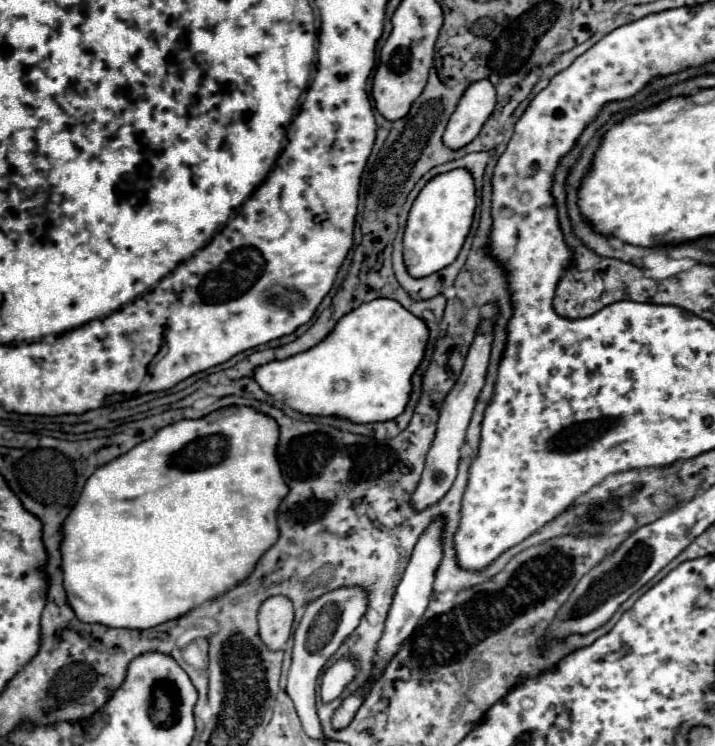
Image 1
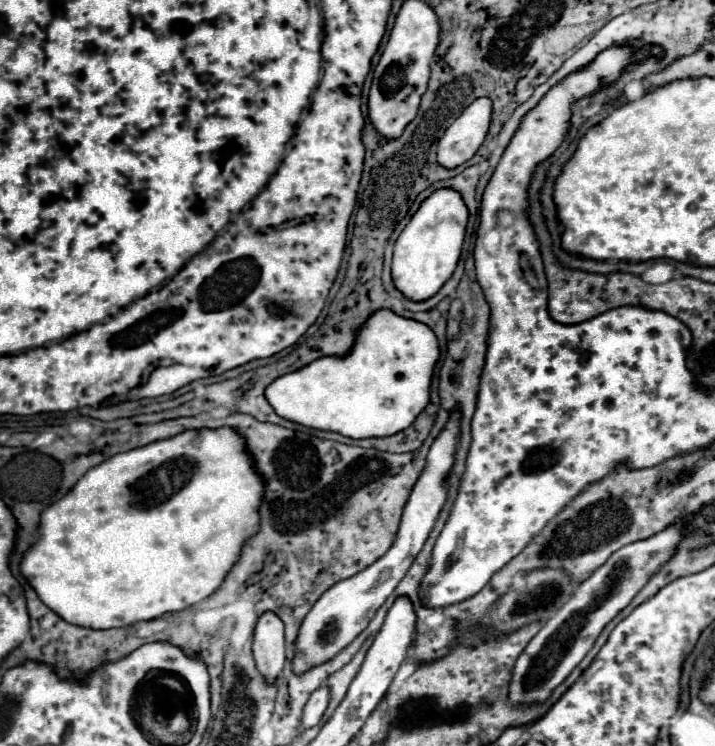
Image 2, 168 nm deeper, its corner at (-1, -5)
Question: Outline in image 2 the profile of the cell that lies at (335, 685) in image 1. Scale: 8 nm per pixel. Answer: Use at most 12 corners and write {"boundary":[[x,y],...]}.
{"boundary":[[329,686],[311,694],[303,710],[303,726],[319,724],[329,706]]}

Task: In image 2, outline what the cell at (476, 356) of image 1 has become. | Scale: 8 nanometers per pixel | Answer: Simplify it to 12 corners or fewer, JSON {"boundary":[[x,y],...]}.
{"boundary":[[453,410],[431,444],[393,548],[331,586],[301,622],[291,670],[347,648],[423,548],[461,438]]}

